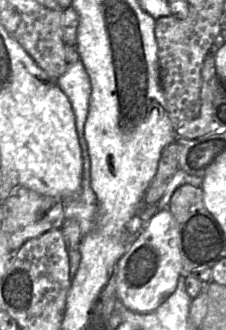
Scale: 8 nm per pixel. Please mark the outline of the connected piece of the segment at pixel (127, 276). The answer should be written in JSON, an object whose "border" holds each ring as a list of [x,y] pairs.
{"border":[[[164,209],[146,223],[120,258],[116,281],[118,299],[131,311],[151,312],[174,292],[182,272],[184,270],[179,227],[173,214]]]}

